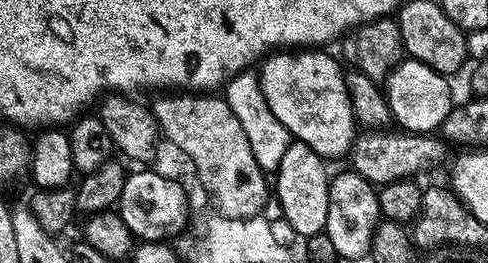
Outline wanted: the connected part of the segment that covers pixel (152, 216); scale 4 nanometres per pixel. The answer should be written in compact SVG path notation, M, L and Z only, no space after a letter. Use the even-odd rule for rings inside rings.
M138 168L135 169L138 170L135 174L127 173L116 209L135 239L142 242L166 242L174 240L170 239L174 237L177 239L191 221L192 205L186 199L186 190L180 183L150 169L154 168Z

